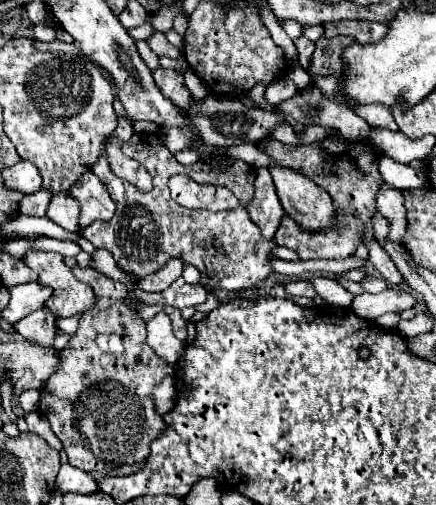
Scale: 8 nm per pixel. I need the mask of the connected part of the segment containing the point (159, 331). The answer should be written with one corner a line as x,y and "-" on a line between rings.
159,312
152,321
148,321
148,343
150,347
162,355
170,365
176,367
178,357
184,351
184,343
178,341
172,333
172,325
170,325
170,318
165,312

